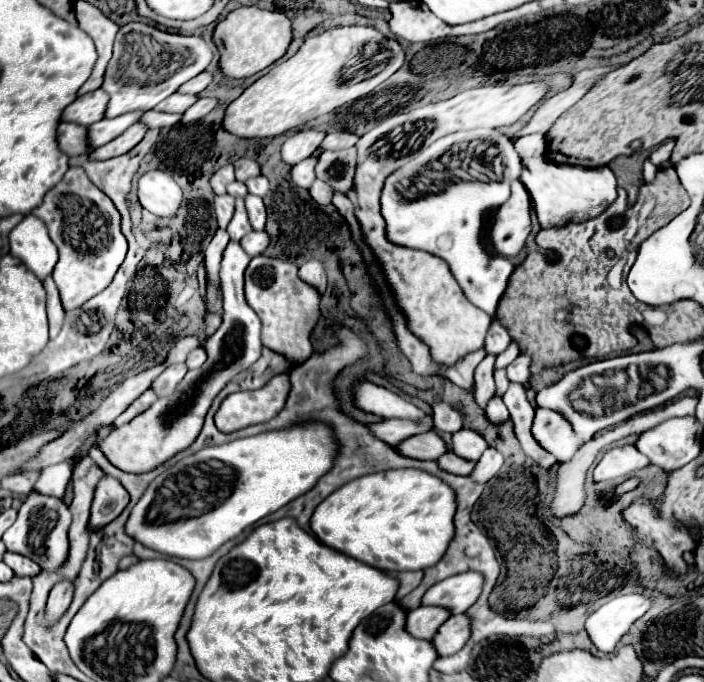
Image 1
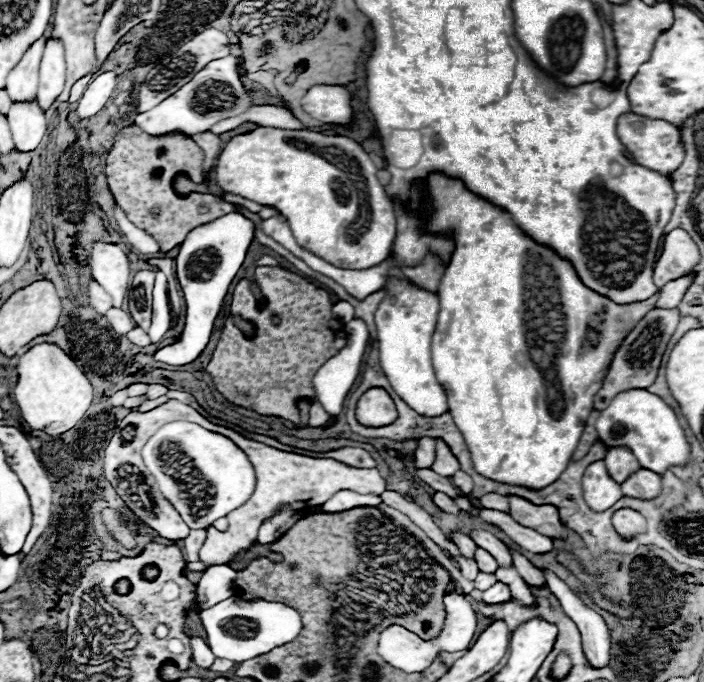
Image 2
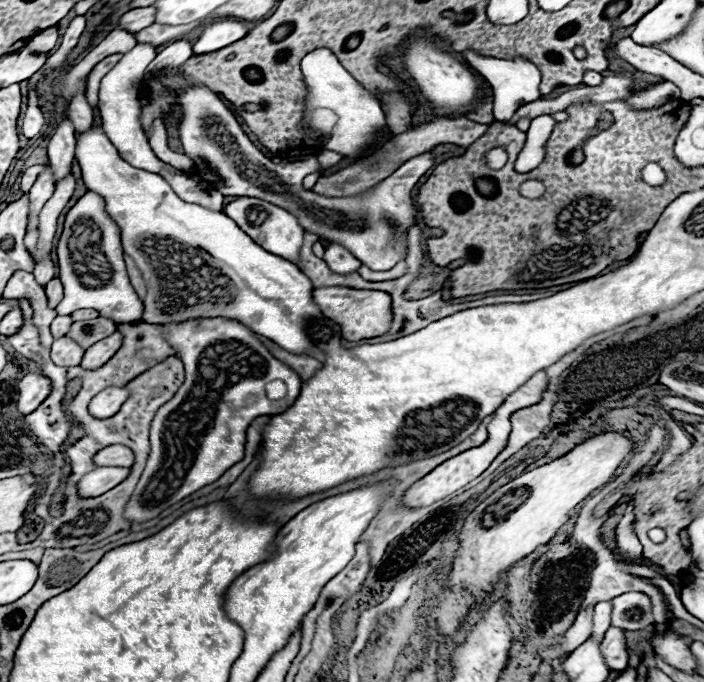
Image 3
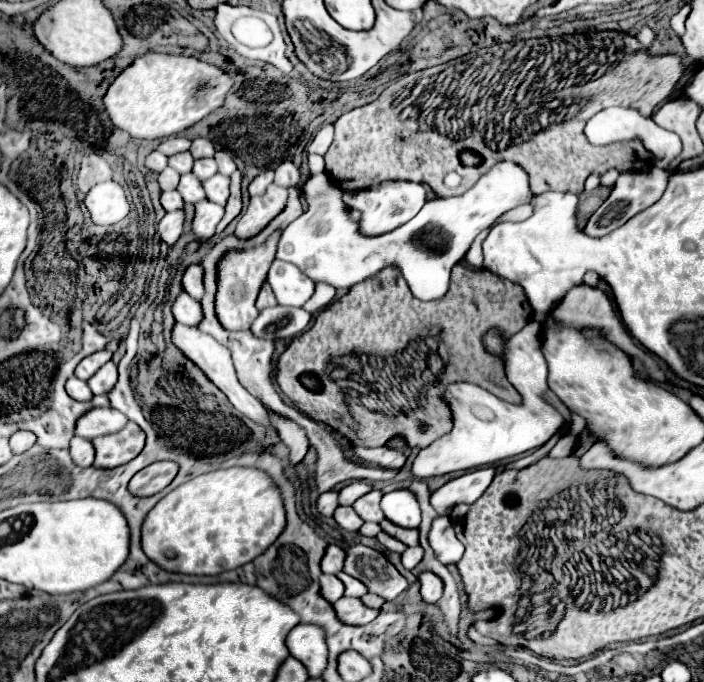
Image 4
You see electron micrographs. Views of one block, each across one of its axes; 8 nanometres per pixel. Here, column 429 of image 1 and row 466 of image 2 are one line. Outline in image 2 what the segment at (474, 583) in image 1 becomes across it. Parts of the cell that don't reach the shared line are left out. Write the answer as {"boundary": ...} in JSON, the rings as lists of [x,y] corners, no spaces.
{"boundary":[[[594,462],[592,466],[588,466],[582,478],[582,492],[584,492],[586,504],[594,512],[604,512],[622,498],[620,484],[616,484],[610,478],[604,462]]]}

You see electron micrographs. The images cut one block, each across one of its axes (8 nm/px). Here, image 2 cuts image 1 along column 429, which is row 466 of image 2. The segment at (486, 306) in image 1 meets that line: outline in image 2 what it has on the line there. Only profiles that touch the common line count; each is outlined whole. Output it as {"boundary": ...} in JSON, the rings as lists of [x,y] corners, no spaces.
{"boundary":[[[178,420],[178,422],[170,422],[170,424],[162,426],[146,442],[146,446],[142,448],[142,456],[144,456],[144,462],[150,470],[150,474],[154,474],[160,492],[176,506],[180,516],[184,516],[184,522],[188,522],[188,526],[194,530],[210,528],[218,518],[244,506],[254,492],[256,474],[254,474],[254,468],[252,468],[248,456],[236,444],[232,444],[232,440],[224,438],[222,434],[204,430],[202,426],[198,426],[194,422]]]}

